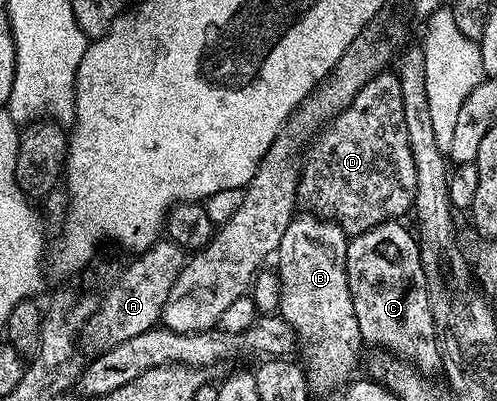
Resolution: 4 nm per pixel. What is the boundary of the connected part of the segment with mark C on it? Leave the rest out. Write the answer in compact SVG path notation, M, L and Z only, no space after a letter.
M401 220L380 222L375 228L348 239L347 284L362 343L386 346L392 357L408 362L422 375L433 376L429 374L437 374L442 367L429 303L429 284L420 262L418 235L403 223Z

